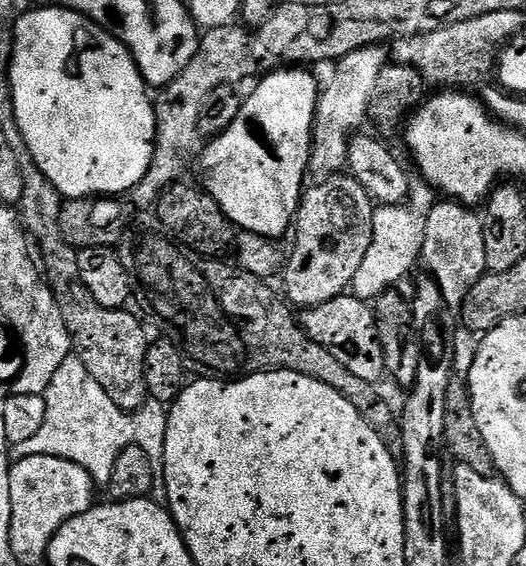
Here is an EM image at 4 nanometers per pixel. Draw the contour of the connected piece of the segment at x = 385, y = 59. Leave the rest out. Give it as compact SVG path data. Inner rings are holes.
M384 42L358 46L336 60L326 62L325 71L328 75L325 87L320 90L316 102L315 126L312 128L312 147L308 155L308 174L316 178L327 178L342 172L347 162L349 138L352 132L369 115L371 94L374 91L376 77L383 67L388 66L391 49Z

